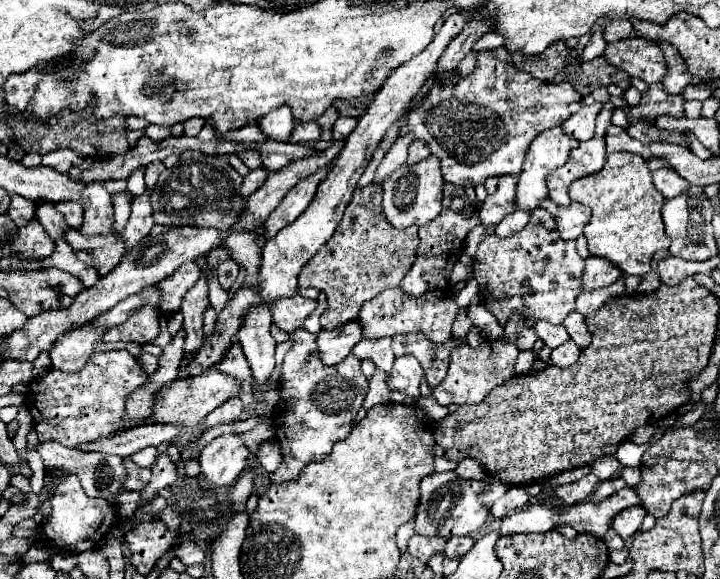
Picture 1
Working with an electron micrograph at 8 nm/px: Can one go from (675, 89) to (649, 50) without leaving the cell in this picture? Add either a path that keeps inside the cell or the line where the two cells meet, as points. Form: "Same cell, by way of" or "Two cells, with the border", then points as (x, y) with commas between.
Two cells, with the border (658, 43), (659, 47), (661, 48), (662, 54), (665, 56), (666, 61), (666, 73), (665, 77), (663, 77), (663, 80), (661, 82)

